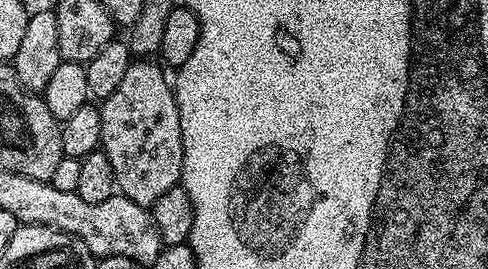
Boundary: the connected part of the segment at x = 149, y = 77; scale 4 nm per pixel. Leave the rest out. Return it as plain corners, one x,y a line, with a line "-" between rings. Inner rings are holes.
139,58
131,63
129,70
121,74
117,90
102,101
101,114
101,150
113,166
116,189
133,202
152,206
156,200
171,187
180,183
183,175
183,147
181,146
181,118
175,101
175,89
168,73
158,63

